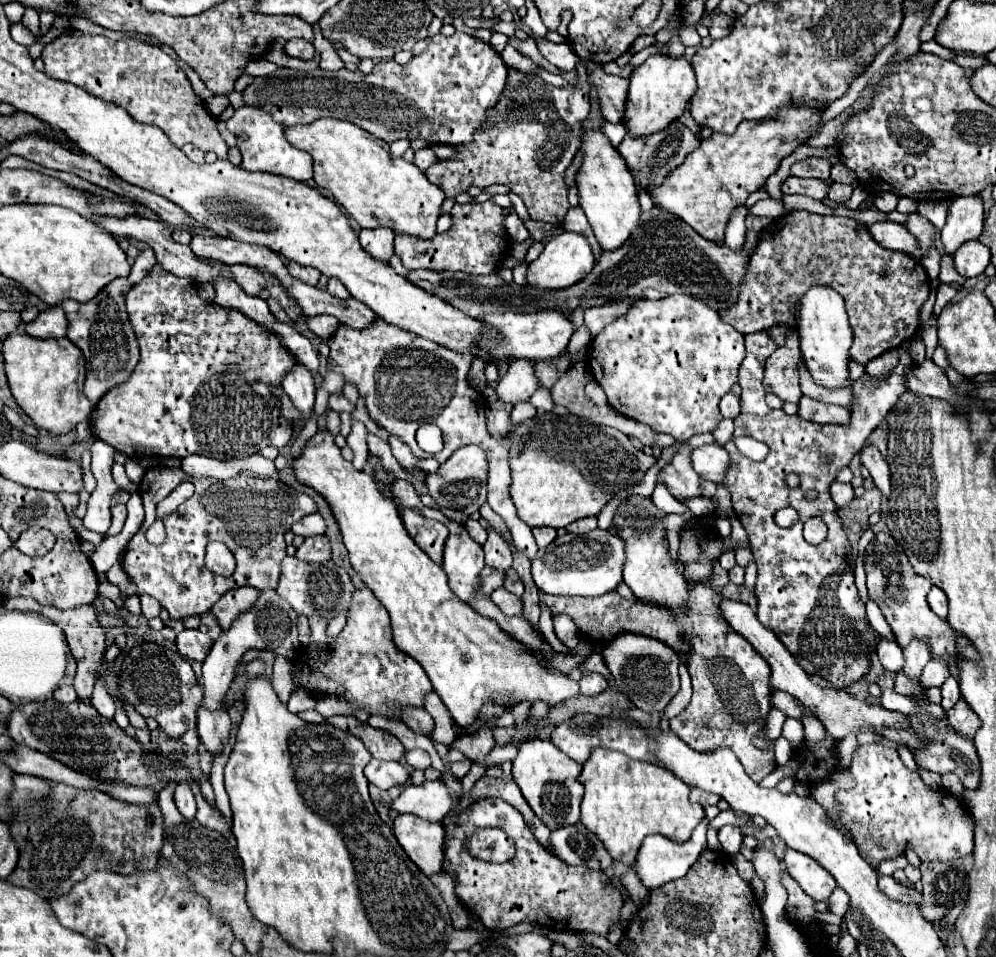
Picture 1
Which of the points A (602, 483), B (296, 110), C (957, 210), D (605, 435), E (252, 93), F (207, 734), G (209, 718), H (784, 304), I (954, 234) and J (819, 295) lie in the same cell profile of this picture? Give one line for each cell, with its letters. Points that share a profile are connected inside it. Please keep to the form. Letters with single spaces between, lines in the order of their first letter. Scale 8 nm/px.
A D
B E
C I
F G
H
J

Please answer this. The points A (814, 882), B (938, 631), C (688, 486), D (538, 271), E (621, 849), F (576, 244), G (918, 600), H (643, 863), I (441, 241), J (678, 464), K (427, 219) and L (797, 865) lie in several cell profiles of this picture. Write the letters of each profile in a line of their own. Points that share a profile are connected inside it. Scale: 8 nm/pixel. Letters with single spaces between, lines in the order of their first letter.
A L
B G
C J
D F
E
H
I
K

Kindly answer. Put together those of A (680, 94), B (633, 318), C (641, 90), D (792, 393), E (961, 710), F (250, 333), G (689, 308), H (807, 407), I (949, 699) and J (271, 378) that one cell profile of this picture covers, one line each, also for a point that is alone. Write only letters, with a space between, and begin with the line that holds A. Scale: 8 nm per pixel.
A C
B G
D
E
F J
H
I

